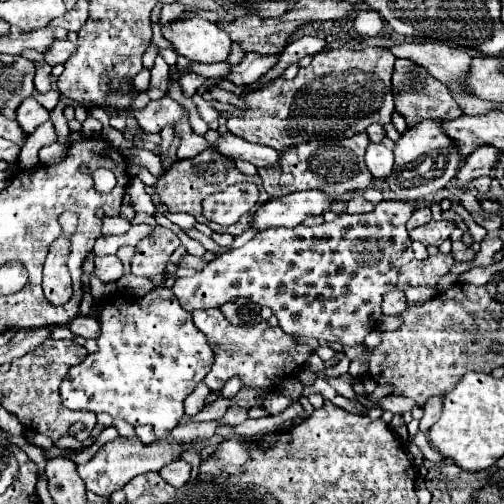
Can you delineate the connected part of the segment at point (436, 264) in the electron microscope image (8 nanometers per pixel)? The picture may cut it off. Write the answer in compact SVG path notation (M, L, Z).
M434 254L428 256L426 260L412 260L406 266L400 268L398 274L398 288L406 290L410 286L436 286L436 282L450 272L454 266L452 254Z

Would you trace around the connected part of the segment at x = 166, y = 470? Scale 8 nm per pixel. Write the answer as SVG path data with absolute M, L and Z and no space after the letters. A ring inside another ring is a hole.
M178 460L178 462L170 462L170 466L164 466L164 468L160 470L160 476L162 476L168 484L180 488L180 486L184 486L184 484L188 482L190 470L192 470L192 466L190 466L188 462Z

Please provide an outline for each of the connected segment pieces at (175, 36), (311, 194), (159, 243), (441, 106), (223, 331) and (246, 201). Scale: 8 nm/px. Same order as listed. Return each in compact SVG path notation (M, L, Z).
M190 14L188 18L162 26L162 34L172 42L178 54L194 62L226 62L230 56L230 36L220 30L216 22L200 18L198 14Z
M302 190L282 198L270 198L256 210L252 226L258 230L276 226L294 228L308 216L324 214L332 202L334 198L330 198L330 194L322 194L322 190Z
M152 226L150 236L142 238L136 246L136 254L130 260L132 274L156 276L164 274L170 254L180 246L178 236L162 226Z
M408 58L396 60L396 64L394 64L392 94L394 94L396 110L404 116L404 120L406 120L408 126L416 126L418 122L422 122L426 118L454 120L454 118L458 118L458 116L464 114L460 110L460 106L454 102L454 98L450 96L450 92L446 90L446 86L440 84L440 82L436 82L436 78L430 76L430 74L426 74L426 70L422 70L420 66L414 66L414 62L410 62Z
M220 308L194 310L192 320L194 326L208 338L208 344L214 352L212 370L204 378L210 390L220 390L232 376L240 376L246 386L276 390L276 382L288 376L296 376L296 372L312 354L312 348L296 344L296 338L284 334L280 326L270 328L266 322L260 322L256 326L234 326L224 318Z
M240 182L224 192L212 194L202 202L202 212L208 220L216 224L236 224L244 214L248 214L258 202L258 188L252 182Z

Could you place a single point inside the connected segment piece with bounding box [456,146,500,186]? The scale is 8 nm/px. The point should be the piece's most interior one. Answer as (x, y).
(480, 163)

